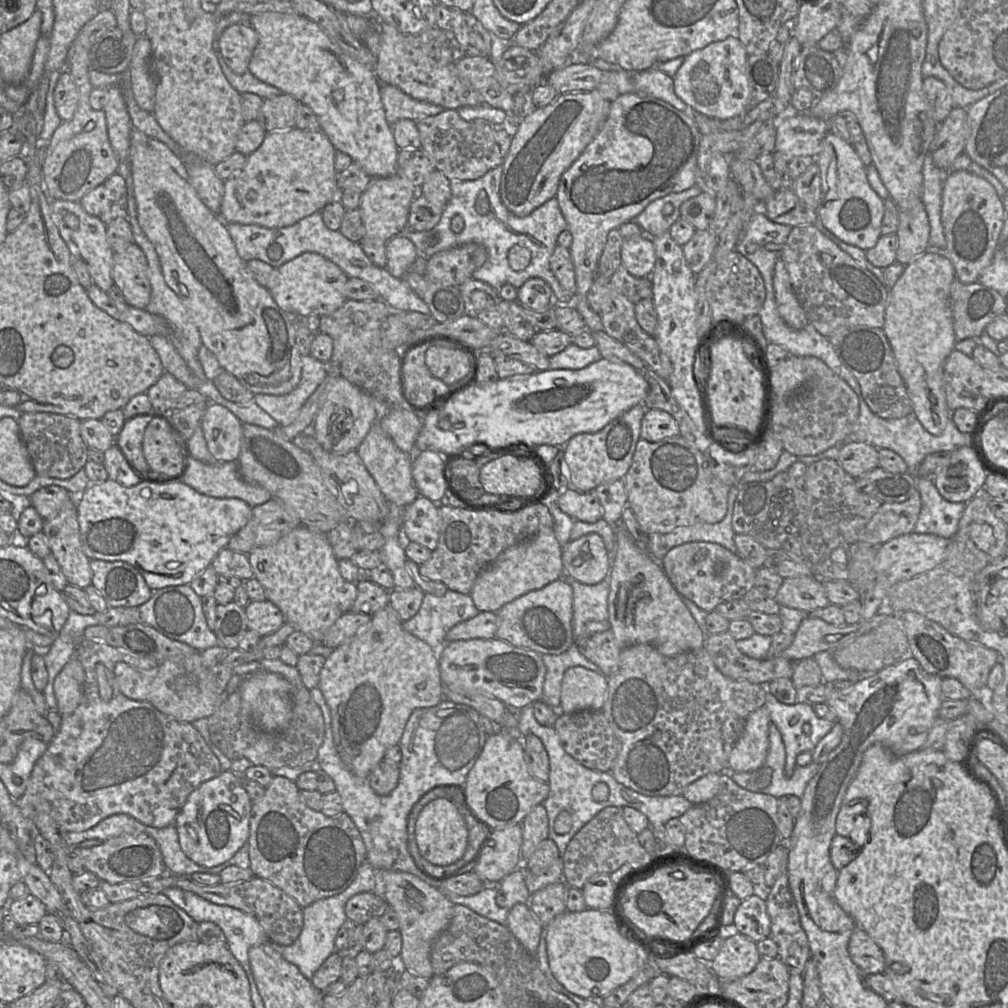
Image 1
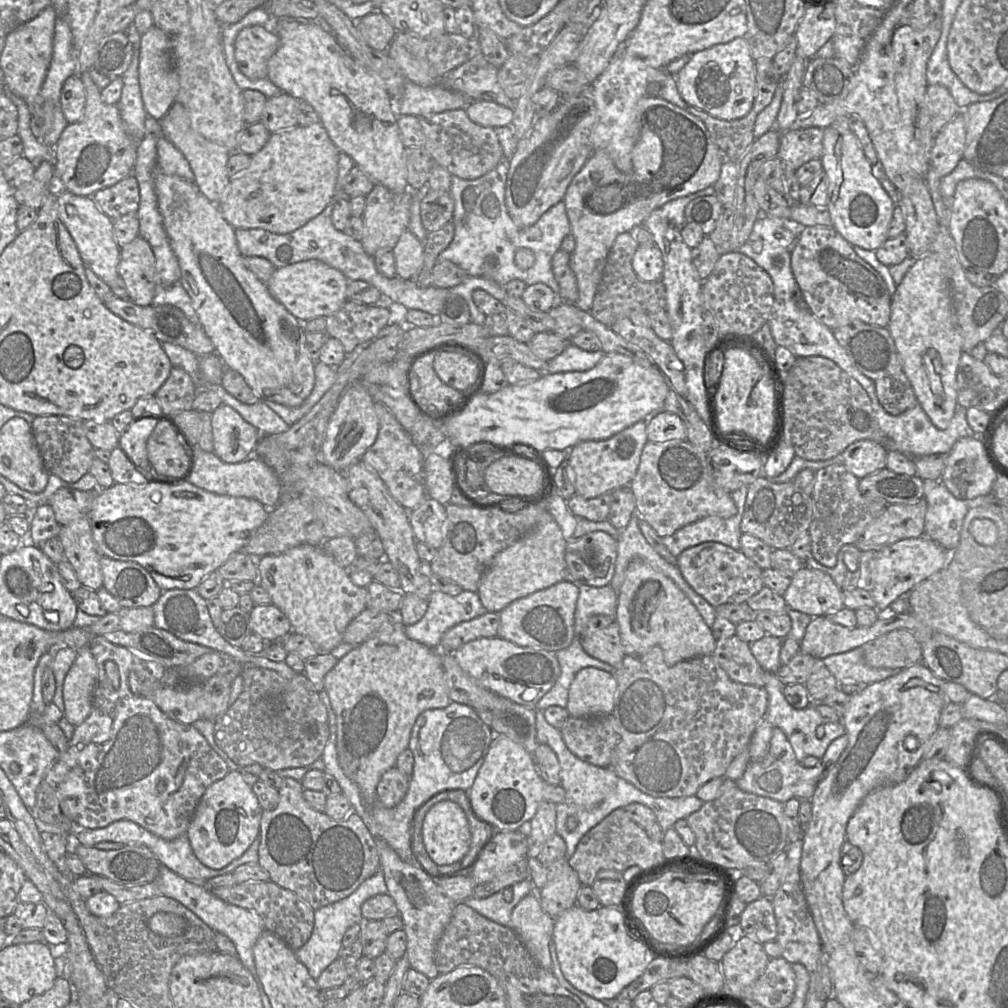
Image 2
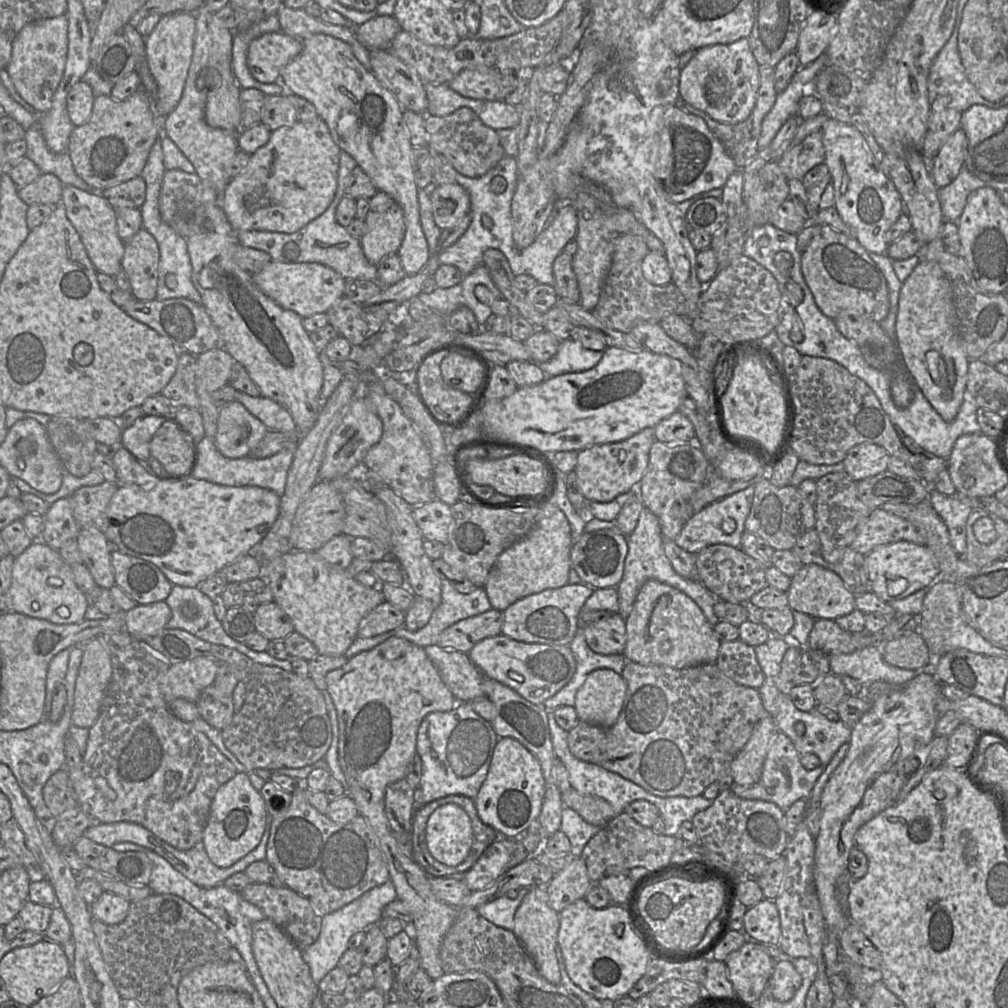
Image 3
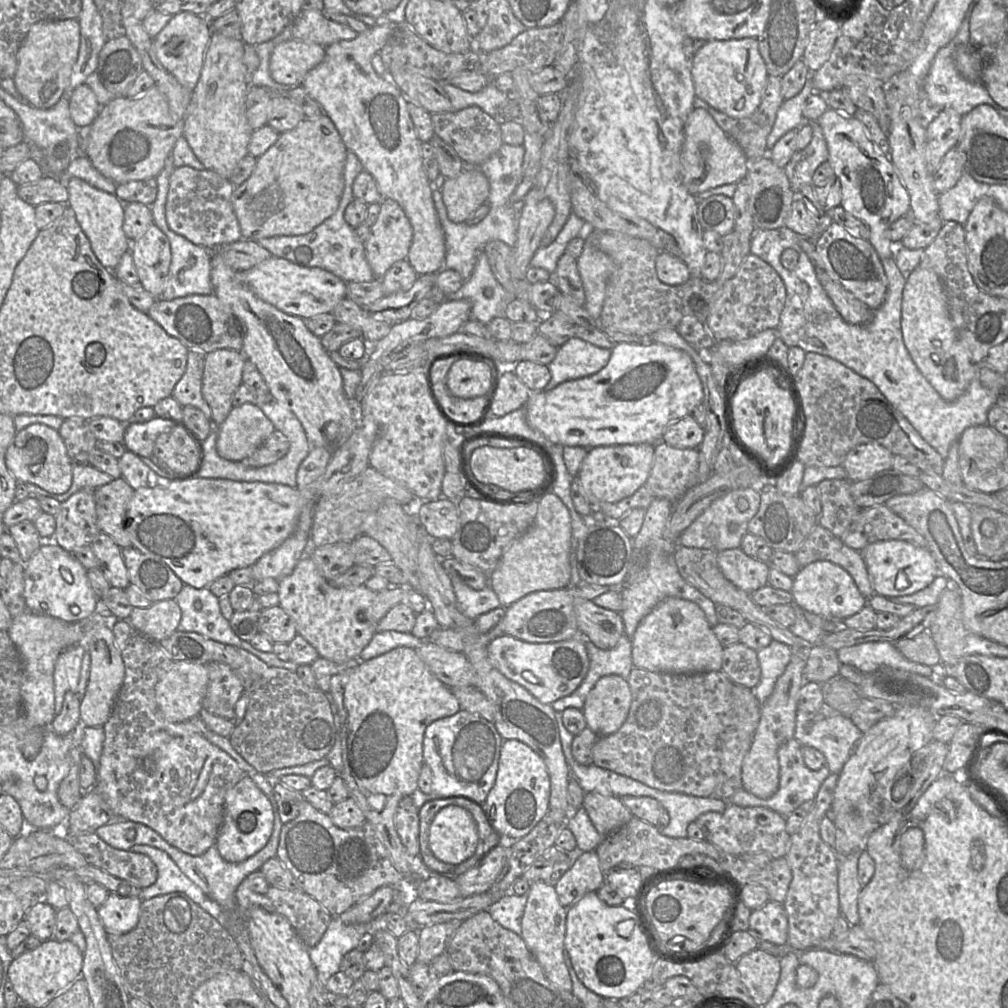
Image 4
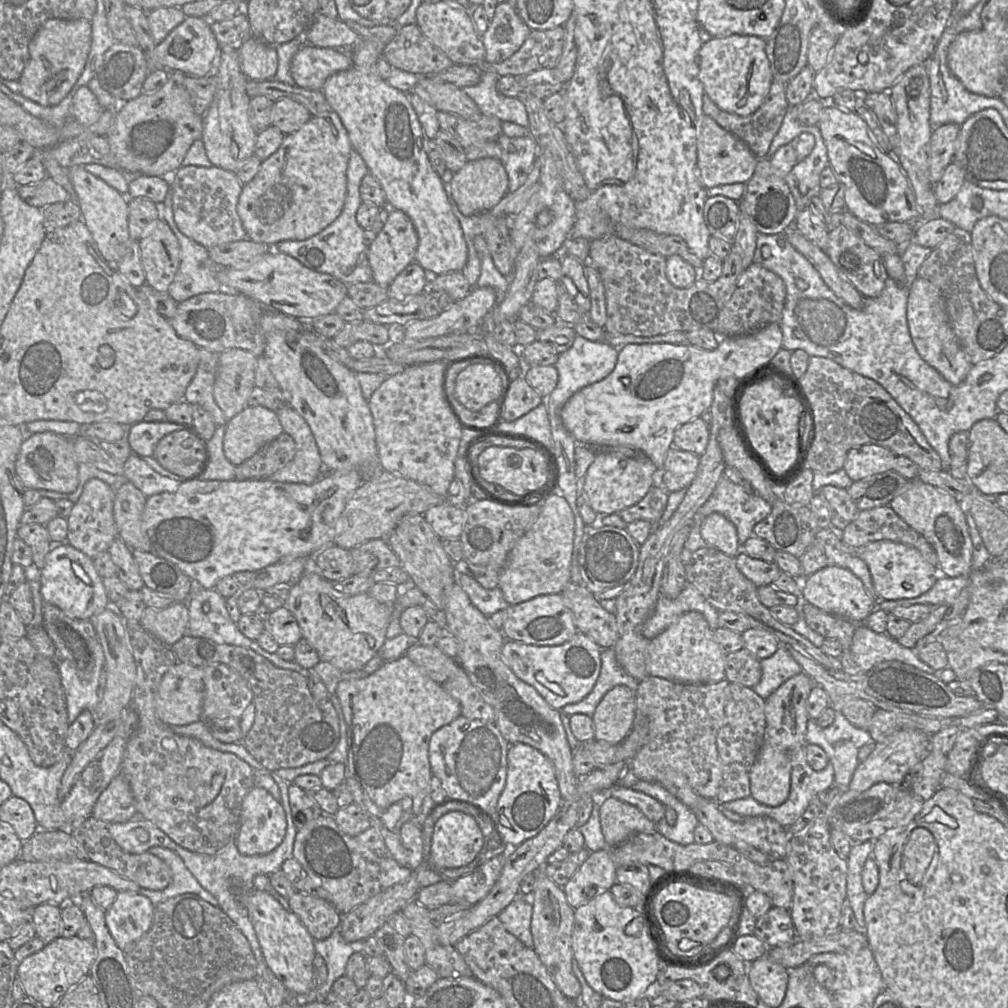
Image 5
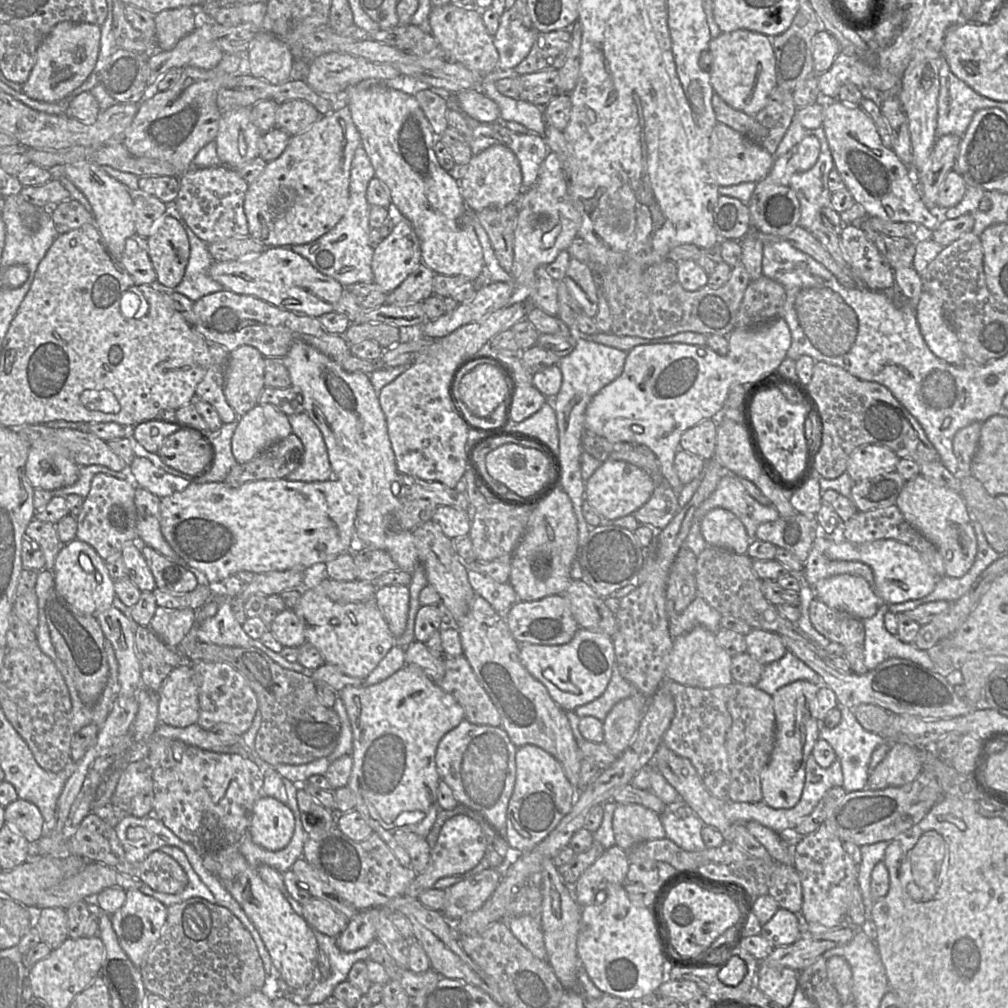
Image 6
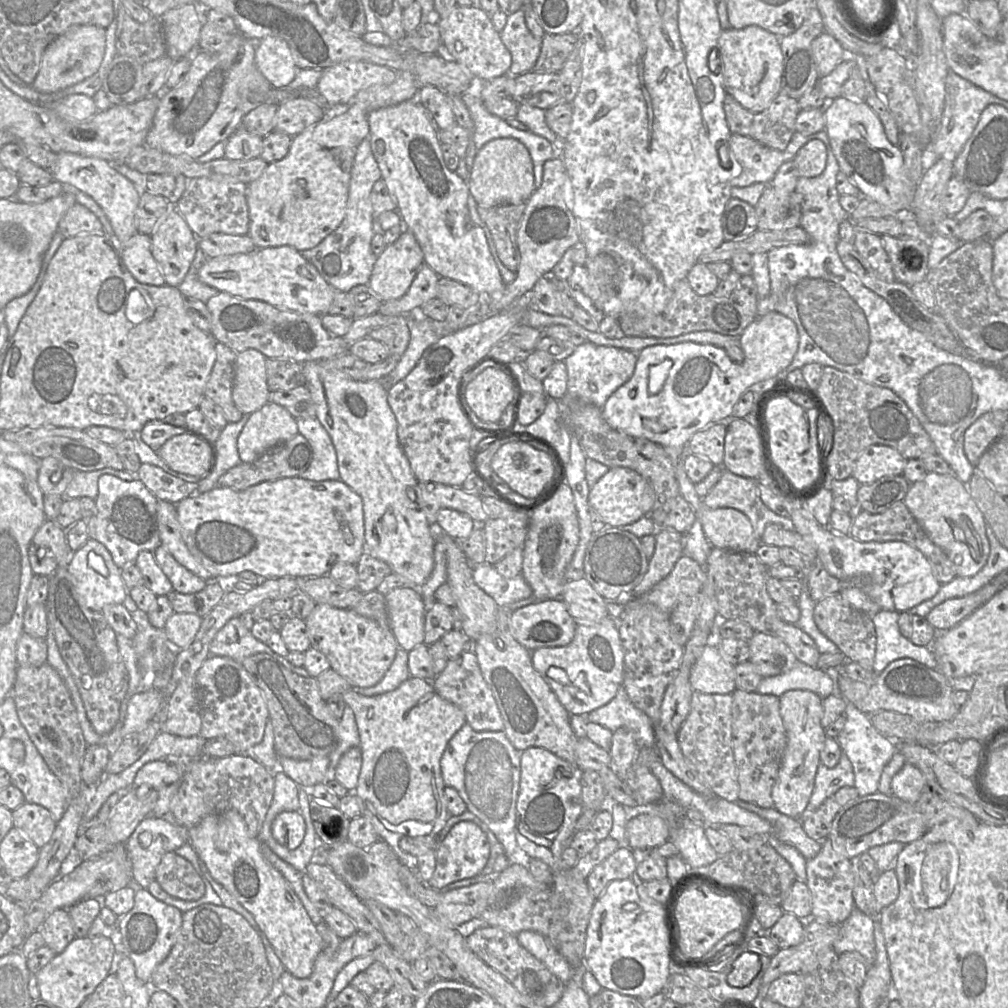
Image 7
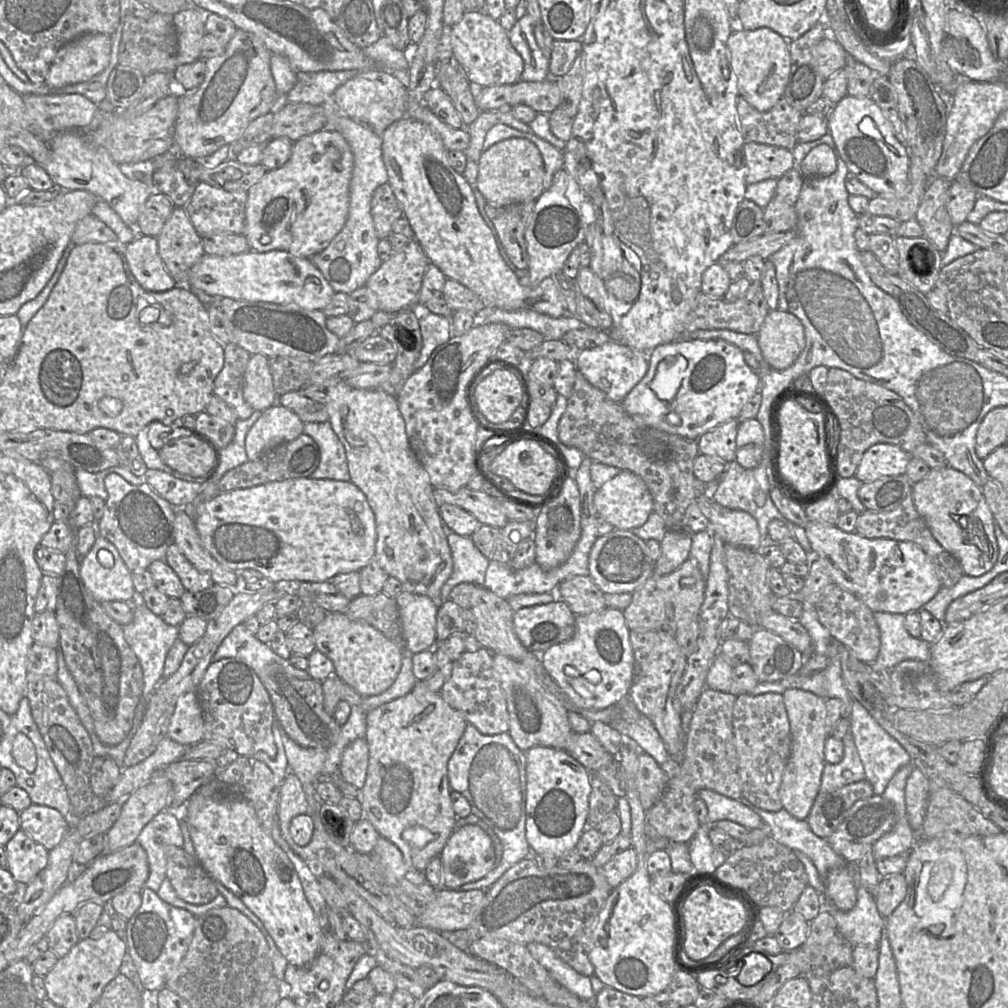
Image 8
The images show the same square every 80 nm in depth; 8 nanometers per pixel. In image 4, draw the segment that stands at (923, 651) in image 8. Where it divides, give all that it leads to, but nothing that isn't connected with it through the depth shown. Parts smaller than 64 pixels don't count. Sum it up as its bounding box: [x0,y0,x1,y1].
[836,642,933,677]

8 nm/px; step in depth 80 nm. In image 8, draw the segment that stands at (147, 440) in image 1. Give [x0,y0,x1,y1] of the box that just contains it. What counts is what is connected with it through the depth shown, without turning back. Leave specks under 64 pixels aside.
[158,436,217,478]

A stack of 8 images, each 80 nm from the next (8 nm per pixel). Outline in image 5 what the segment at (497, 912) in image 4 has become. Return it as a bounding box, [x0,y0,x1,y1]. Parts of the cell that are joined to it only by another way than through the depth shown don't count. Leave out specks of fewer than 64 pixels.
[497,898,533,948]

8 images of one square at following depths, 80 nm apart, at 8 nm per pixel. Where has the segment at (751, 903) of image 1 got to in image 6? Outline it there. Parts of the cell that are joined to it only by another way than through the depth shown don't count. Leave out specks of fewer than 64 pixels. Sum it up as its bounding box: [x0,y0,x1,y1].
[760,908,803,947]

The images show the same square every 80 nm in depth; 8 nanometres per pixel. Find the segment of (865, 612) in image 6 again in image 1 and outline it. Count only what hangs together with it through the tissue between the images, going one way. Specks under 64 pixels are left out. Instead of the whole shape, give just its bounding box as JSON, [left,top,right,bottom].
[776,575,828,613]

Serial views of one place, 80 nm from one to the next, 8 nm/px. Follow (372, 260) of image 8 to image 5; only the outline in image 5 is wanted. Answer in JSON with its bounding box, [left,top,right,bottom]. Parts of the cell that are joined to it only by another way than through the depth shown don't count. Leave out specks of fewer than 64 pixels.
[273,149,373,285]

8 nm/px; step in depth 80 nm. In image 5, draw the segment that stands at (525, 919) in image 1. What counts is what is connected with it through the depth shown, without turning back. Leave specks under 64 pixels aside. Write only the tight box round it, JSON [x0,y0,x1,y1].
[530,869,581,1000]

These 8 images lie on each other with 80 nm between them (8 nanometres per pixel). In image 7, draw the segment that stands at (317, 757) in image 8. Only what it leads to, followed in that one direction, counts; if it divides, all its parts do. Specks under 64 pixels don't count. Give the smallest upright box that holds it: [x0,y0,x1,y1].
[280,757,332,789]

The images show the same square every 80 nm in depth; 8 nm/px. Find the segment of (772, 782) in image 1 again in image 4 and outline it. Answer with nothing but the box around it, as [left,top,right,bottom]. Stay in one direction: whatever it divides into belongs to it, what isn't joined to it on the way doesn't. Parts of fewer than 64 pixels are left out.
[726,738,831,818]

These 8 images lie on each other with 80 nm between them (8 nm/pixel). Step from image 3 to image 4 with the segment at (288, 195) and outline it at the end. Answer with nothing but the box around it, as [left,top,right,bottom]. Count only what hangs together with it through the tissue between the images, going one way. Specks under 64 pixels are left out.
[231,113,347,241]

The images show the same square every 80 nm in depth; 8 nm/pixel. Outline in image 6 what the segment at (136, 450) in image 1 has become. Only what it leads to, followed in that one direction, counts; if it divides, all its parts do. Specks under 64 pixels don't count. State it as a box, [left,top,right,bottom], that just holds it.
[129,420,184,453]

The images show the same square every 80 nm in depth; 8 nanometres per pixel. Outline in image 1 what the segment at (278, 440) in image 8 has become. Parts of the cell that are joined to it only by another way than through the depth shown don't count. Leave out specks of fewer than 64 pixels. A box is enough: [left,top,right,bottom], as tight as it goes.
[200,403,242,462]

